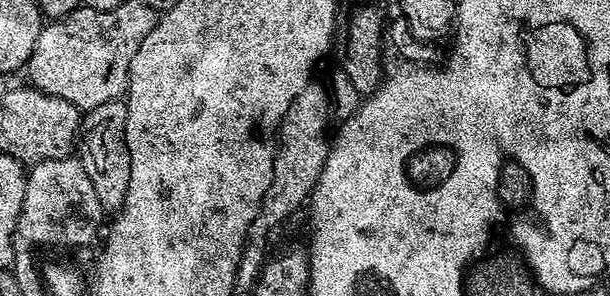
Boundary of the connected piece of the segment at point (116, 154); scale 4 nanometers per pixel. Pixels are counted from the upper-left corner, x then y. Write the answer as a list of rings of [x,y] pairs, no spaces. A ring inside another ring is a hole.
[[[120,98],[113,102],[104,102],[96,108],[86,109],[82,113],[77,137],[77,159],[85,166],[85,174],[89,174],[89,182],[93,182],[93,190],[97,193],[97,202],[101,202],[104,213],[114,214],[125,202],[125,194],[129,190],[129,150],[123,135],[127,121],[127,102]]]

